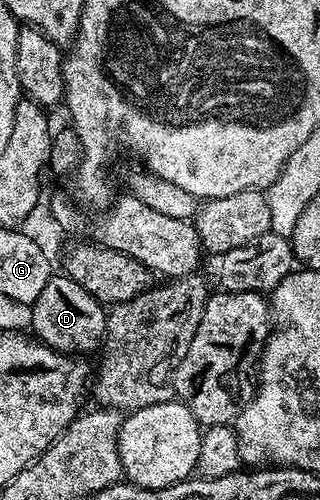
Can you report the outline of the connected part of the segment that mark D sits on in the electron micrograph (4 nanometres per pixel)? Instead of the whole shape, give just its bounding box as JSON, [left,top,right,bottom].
[30,274,106,354]

